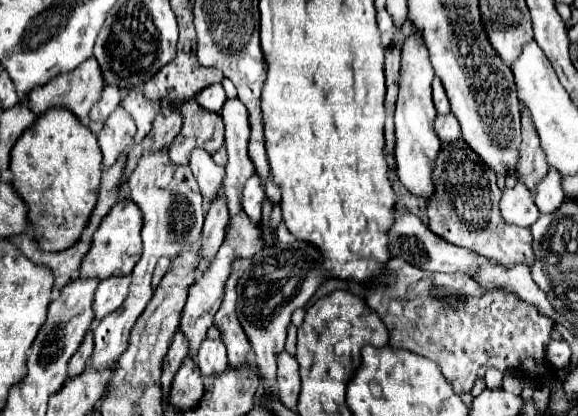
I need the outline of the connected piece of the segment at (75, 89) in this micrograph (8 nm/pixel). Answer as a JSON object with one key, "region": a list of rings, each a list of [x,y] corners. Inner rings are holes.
{"region":[[[89,57],[89,59],[83,61],[75,71],[57,75],[57,77],[51,79],[47,85],[37,87],[35,91],[31,91],[27,105],[31,107],[31,111],[35,111],[35,115],[43,115],[43,113],[49,111],[49,109],[63,107],[63,109],[71,111],[81,123],[87,123],[87,121],[89,121],[89,119],[87,119],[87,117],[89,117],[89,109],[99,101],[103,85],[105,85],[105,81],[103,81],[99,63],[97,63],[93,57]]]}

